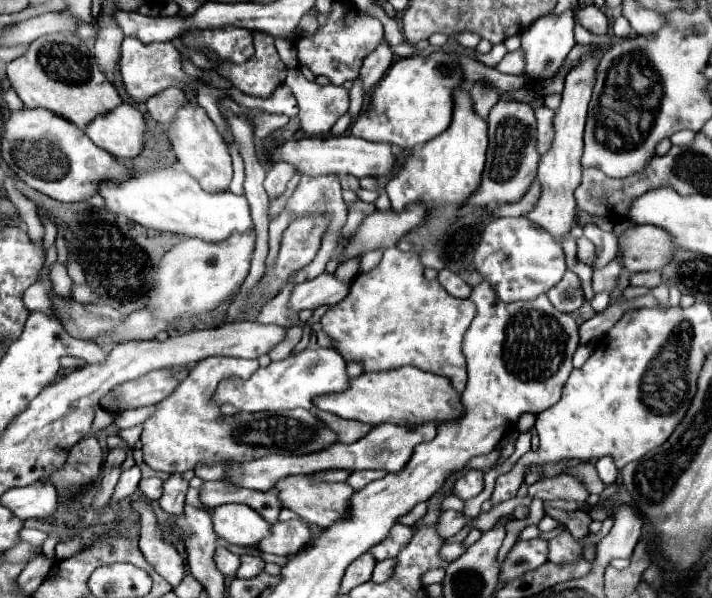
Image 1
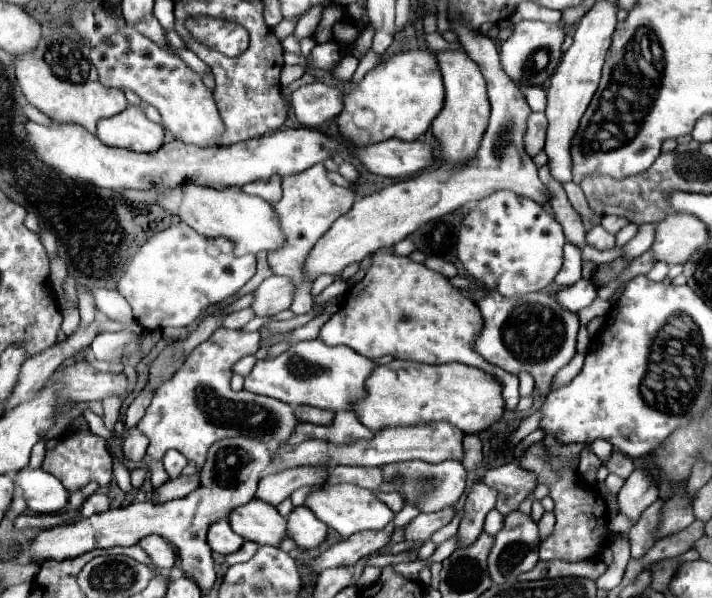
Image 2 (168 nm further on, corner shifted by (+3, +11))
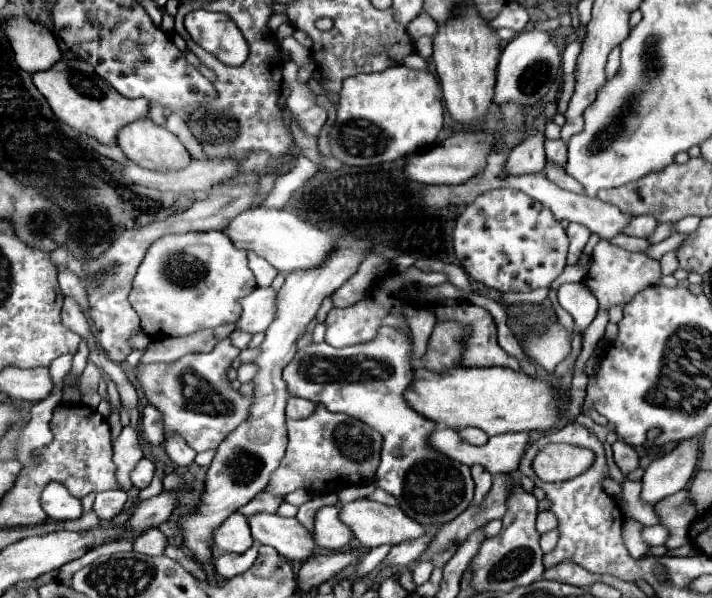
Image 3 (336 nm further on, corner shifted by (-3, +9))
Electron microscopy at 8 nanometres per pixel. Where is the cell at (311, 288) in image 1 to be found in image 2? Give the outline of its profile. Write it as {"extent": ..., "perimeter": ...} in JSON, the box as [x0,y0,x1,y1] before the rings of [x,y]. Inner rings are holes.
{"extent":[252,276,294,316],"perimeter":[[[270,276],[256,288],[252,310],[256,316],[274,316],[288,310],[294,300],[294,284],[286,276]]]}

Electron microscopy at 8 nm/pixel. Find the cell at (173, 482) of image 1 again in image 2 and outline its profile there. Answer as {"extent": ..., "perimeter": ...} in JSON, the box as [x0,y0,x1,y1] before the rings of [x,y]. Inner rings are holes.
{"extent":[162,450,188,478],"perimeter":[[[174,450],[166,452],[166,456],[162,460],[164,460],[164,470],[168,472],[170,478],[178,478],[182,474],[184,466],[188,464],[188,460],[180,452],[174,452]]]}

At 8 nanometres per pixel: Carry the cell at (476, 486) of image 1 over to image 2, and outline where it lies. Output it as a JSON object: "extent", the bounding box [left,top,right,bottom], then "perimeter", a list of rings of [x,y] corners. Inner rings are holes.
{"extent":[462,434,482,472],"perimeter":[[[466,434],[464,436],[464,458],[462,458],[462,466],[472,472],[478,468],[478,464],[482,462],[482,442],[476,434]]]}

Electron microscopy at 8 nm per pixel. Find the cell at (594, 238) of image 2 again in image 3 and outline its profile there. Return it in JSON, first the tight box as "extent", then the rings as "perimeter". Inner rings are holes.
{"extent":[610,234,652,252],"perimeter":[[[620,234],[616,236],[614,240],[610,240],[612,244],[618,244],[630,252],[646,252],[652,244],[646,240],[646,238],[634,238],[634,236],[626,236],[626,234]]]}

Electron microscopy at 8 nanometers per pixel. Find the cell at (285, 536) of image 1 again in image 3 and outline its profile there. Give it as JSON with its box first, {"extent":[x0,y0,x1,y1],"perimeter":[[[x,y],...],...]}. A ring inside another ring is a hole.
{"extent":[314,506,352,550],"perimeter":[[[340,506],[320,508],[314,520],[314,538],[320,548],[342,550],[352,540],[352,530],[340,520]]]}

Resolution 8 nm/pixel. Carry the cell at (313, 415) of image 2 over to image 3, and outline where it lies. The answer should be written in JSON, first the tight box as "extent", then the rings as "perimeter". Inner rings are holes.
{"extent":[286,396,316,418],"perimeter":[[[290,396],[290,398],[288,398],[288,406],[286,406],[286,416],[288,416],[288,418],[308,418],[314,408],[316,408],[316,406],[314,406],[310,400]]]}

